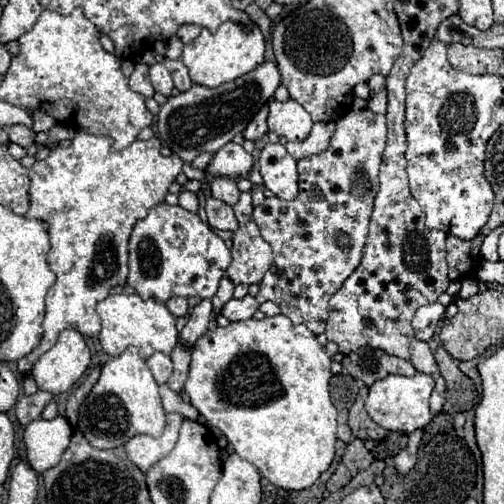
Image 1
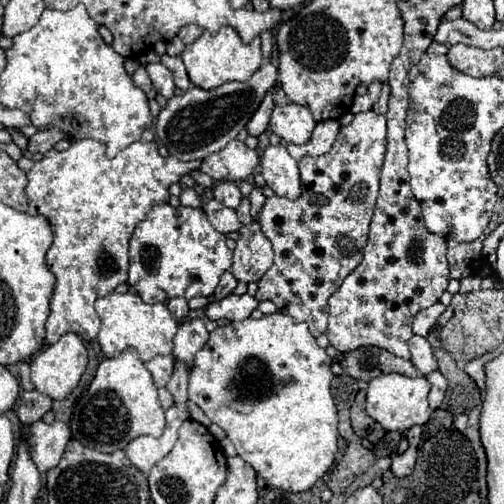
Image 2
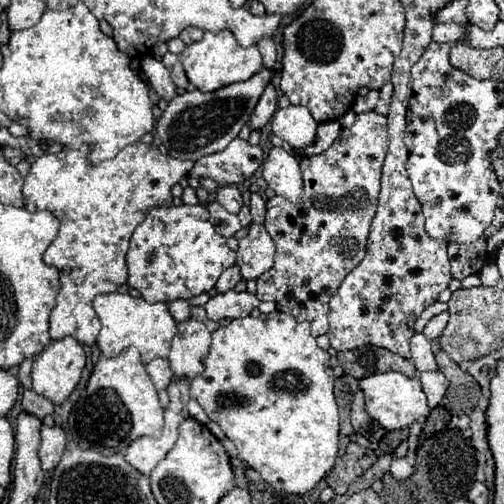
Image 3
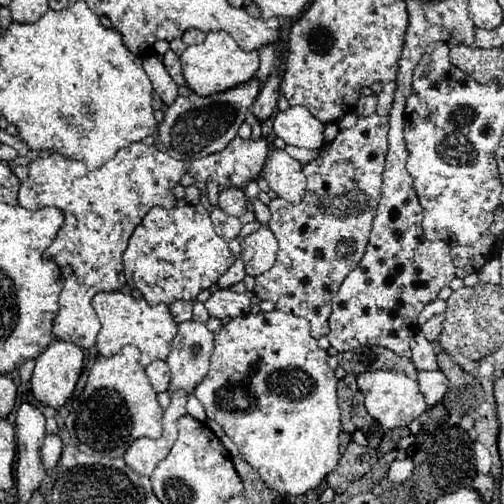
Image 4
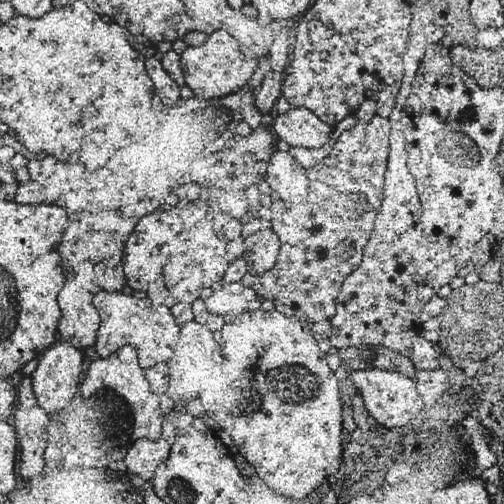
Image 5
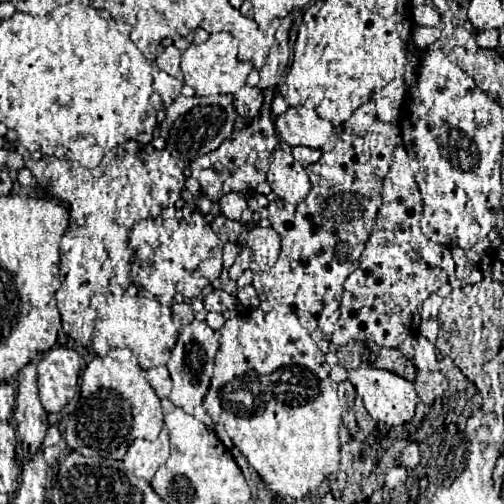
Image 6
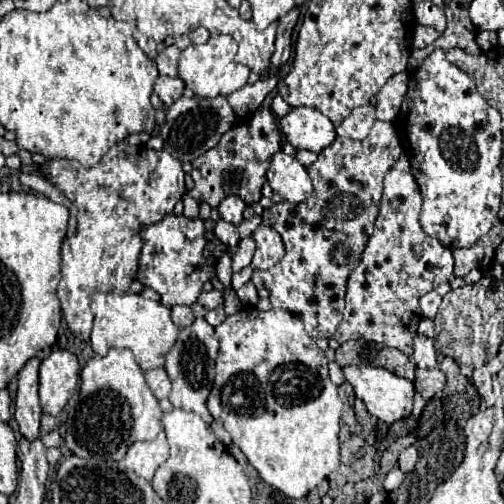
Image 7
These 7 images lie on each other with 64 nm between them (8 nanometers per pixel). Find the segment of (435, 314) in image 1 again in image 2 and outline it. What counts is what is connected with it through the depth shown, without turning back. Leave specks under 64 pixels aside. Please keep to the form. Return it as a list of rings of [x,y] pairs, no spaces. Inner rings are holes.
[[[436,302],[436,304],[432,304],[430,308],[424,308],[422,312],[418,312],[418,316],[414,318],[414,324],[412,324],[414,334],[428,336],[430,330],[432,330],[432,326],[434,326],[434,322],[436,322],[436,318],[438,318],[444,310],[446,310],[446,306],[444,306],[442,302]]]

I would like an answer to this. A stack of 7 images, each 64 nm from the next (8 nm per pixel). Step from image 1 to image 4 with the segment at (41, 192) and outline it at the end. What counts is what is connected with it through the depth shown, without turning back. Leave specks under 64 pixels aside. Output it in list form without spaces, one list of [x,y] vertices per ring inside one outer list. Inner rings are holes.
[[[134,142],[122,148],[112,160],[96,170],[86,170],[80,160],[60,154],[30,162],[30,174],[20,186],[18,204],[22,208],[56,204],[64,212],[64,226],[44,252],[48,260],[54,258],[64,282],[60,310],[52,322],[52,334],[56,338],[64,338],[80,348],[92,348],[96,344],[100,322],[90,304],[92,296],[98,292],[120,291],[126,284],[122,254],[132,230],[150,208],[172,208],[176,204],[172,190],[178,186],[180,176],[188,166],[190,162],[176,160],[148,142]]]

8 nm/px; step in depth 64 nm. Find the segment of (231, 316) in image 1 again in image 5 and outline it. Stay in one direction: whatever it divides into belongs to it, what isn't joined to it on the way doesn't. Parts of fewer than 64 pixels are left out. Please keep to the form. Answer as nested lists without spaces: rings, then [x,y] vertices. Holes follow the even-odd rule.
[[[214,290],[206,300],[206,310],[210,314],[218,314],[218,316],[224,316],[224,314],[240,314],[246,310],[246,302],[242,300],[240,294],[228,294],[228,292],[222,292],[222,290]]]

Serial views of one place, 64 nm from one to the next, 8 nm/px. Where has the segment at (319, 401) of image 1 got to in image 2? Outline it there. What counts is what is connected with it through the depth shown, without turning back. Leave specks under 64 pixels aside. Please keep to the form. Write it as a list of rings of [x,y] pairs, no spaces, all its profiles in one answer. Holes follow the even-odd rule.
[[[274,312],[260,320],[246,318],[230,322],[224,328],[216,328],[210,334],[208,344],[196,354],[196,364],[190,372],[188,396],[226,432],[236,446],[238,456],[246,460],[270,486],[288,492],[306,492],[330,470],[338,452],[339,419],[330,394],[330,382],[334,378],[330,366],[332,358],[316,344],[306,324],[296,324],[290,316]]]

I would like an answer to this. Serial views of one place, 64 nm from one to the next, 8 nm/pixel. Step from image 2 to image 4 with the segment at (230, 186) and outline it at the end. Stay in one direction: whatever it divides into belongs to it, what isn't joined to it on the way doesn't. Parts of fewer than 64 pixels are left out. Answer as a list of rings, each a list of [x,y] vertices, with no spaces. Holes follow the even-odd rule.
[[[224,188],[218,196],[218,206],[230,216],[240,216],[246,210],[246,194],[240,188]]]

